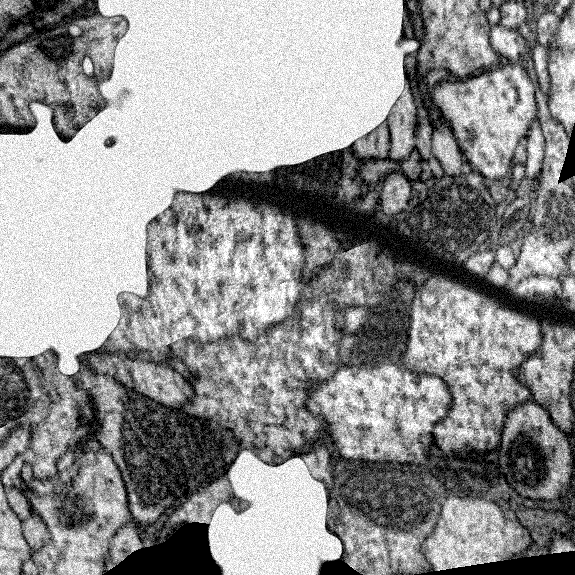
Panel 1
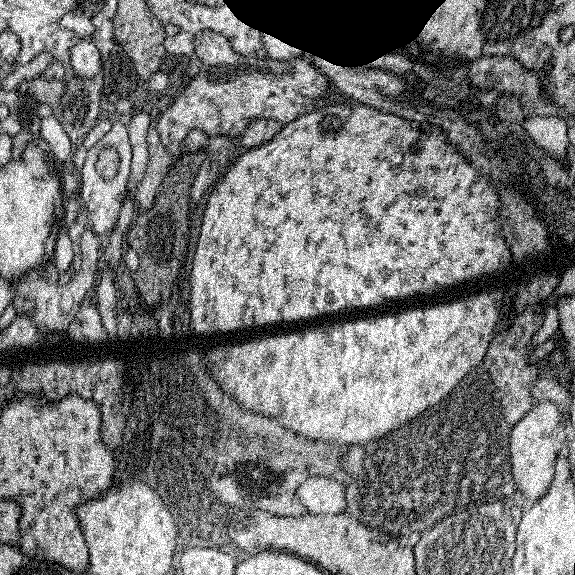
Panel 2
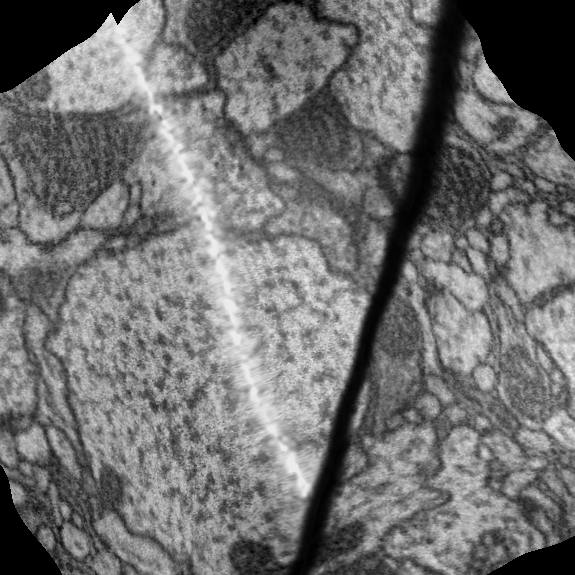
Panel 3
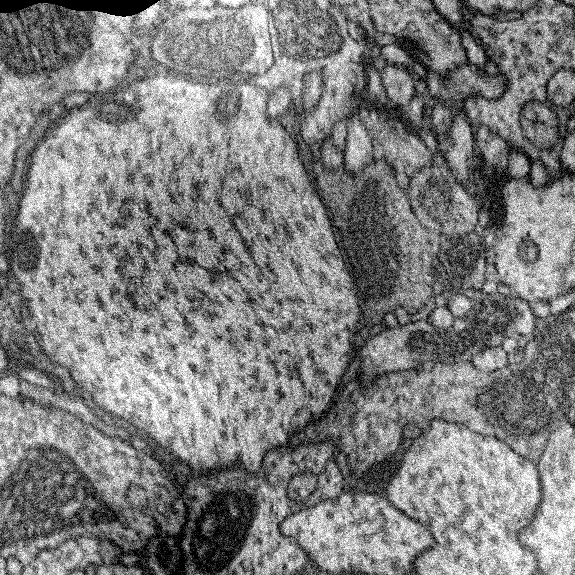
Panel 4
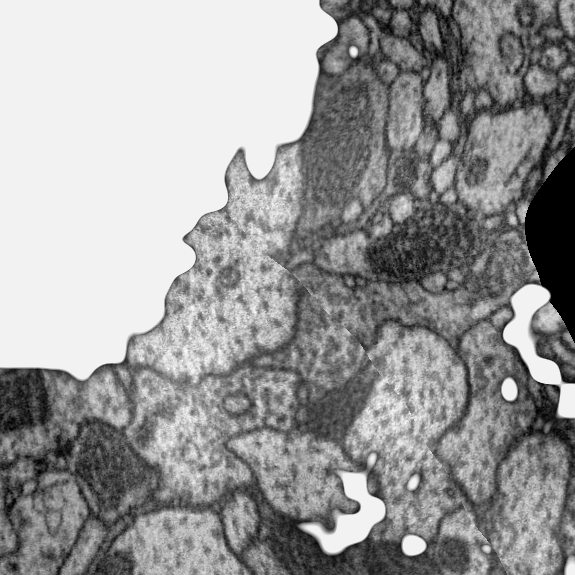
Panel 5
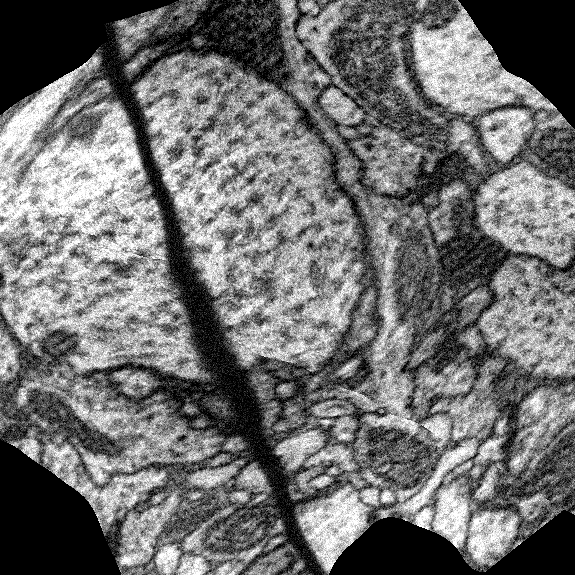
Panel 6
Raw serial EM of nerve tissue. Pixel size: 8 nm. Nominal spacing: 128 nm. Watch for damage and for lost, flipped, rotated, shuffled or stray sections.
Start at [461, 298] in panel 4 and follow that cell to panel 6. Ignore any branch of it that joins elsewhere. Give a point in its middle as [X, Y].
[336, 454]

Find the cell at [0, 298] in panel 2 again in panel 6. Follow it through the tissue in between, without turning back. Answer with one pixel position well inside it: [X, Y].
[370, 495]

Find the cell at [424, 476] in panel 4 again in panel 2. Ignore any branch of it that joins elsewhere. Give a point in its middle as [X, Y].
[48, 459]

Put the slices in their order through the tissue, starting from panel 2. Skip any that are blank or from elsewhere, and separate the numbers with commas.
2, 6, 3, 1, 5, 4

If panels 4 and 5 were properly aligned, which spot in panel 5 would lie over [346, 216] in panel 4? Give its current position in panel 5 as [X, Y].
[327, 101]

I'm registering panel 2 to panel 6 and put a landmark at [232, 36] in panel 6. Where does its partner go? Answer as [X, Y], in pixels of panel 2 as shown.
[459, 407]

